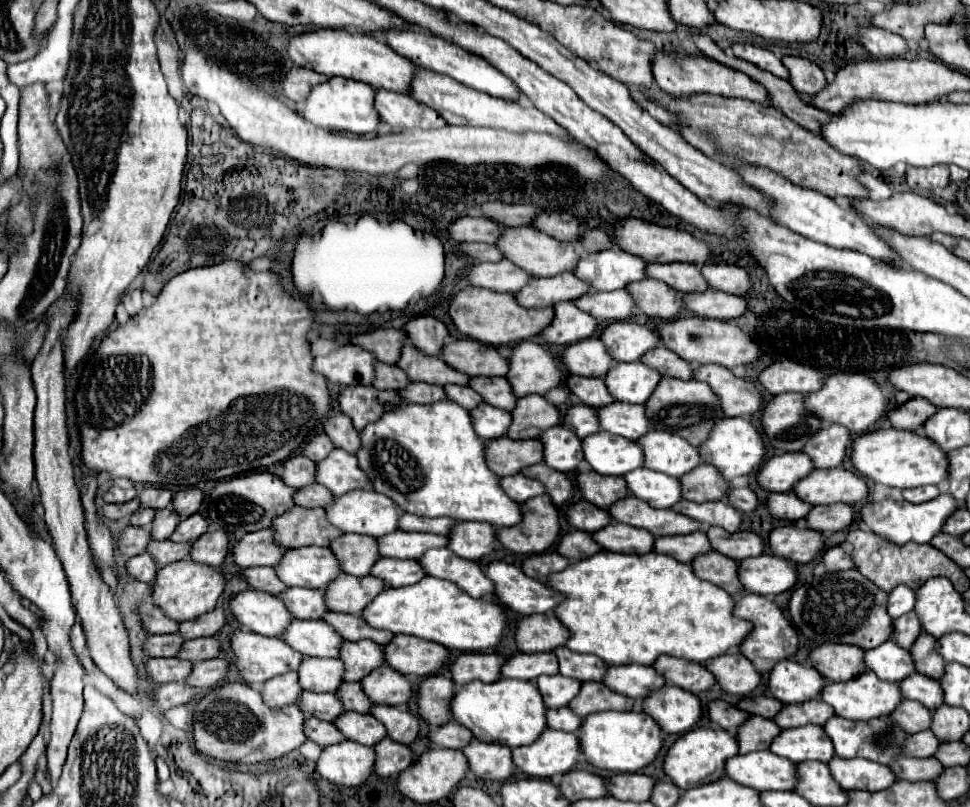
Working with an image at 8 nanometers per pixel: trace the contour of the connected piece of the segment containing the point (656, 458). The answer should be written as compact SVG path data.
M651 430L645 438L639 438L637 444L645 452L645 466L675 478L691 472L701 464L699 450L679 438L677 434L667 434L659 430Z

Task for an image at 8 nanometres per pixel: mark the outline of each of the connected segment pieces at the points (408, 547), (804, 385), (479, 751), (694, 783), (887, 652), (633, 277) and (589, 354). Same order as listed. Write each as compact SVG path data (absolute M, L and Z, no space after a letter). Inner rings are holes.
M397 530L393 534L377 538L379 554L389 558L421 558L425 550L431 548L445 548L449 544L447 536L437 534L423 534L423 532L403 532Z
M781 360L765 368L759 374L759 382L771 394L783 394L783 392L811 394L821 390L821 386L825 384L825 374L807 364Z
M473 740L463 748L463 754L469 758L469 770L483 780L509 780L515 774L515 764L511 758L509 746L493 746Z
M695 728L683 734L669 748L665 756L665 772L681 790L689 790L723 778L725 762L737 754L739 754L739 740L735 734L721 728Z
M887 640L881 646L865 652L865 666L871 668L879 678L887 682L901 682L915 672L915 662L911 652Z
M611 248L579 260L575 276L589 282L595 290L619 290L629 286L629 282L641 282L647 278L647 266L649 262L641 256Z
M593 336L583 342L571 344L563 352L563 364L571 374L603 378L615 364L615 360L613 356L609 356L609 350L601 342L601 338Z

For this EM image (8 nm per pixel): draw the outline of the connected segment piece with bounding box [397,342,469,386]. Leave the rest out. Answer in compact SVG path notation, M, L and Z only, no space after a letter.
M411 342L403 346L401 360L397 362L397 366L403 368L413 382L427 382L427 384L439 384L439 386L447 386L447 384L469 386L467 374L453 370L447 362L443 362L437 356L421 354L421 350L417 350Z

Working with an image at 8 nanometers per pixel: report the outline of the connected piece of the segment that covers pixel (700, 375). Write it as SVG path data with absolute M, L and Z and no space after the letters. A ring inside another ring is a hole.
M699 366L695 380L707 382L713 388L713 392L721 398L721 408L727 416L753 416L763 408L763 396L759 388L749 380L737 378L723 366Z

